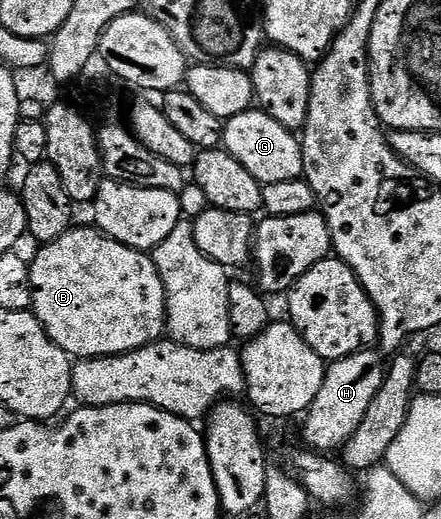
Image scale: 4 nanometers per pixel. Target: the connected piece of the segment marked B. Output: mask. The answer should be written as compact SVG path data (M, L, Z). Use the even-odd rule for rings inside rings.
M71 227L60 238L53 240L51 244L43 244L37 250L34 260L29 261L30 281L34 287L34 302L32 311L37 316L38 321L44 326L48 338L60 346L66 355L71 358L97 358L99 356L123 356L126 352L135 352L138 348L143 348L145 344L152 344L155 340L163 339L166 331L166 294L161 282L161 276L157 272L151 257L145 252L139 252L137 248L129 248L120 242L116 242L111 236L103 236L97 227L90 228Z

